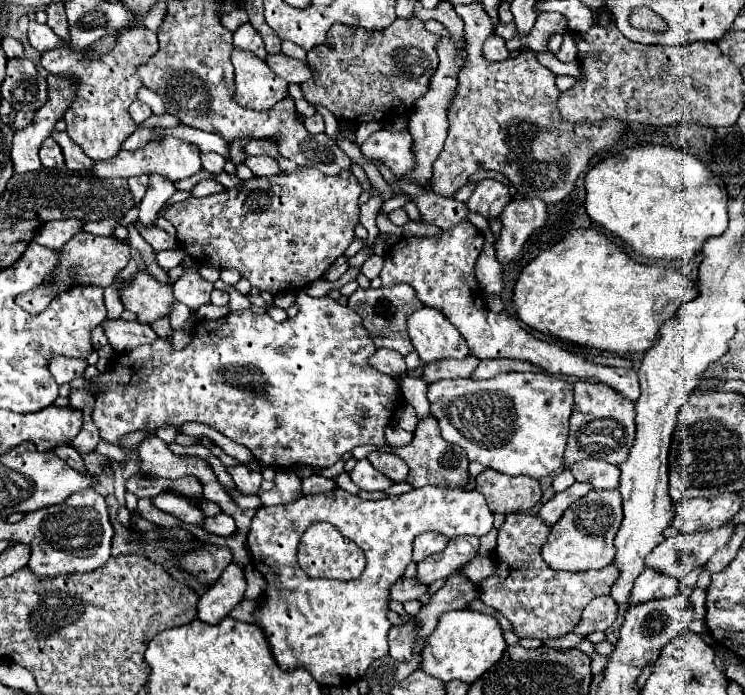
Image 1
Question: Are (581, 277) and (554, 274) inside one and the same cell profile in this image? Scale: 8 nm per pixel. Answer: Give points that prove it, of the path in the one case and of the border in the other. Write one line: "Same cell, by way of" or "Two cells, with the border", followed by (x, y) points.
Same cell, by way of (568, 276)

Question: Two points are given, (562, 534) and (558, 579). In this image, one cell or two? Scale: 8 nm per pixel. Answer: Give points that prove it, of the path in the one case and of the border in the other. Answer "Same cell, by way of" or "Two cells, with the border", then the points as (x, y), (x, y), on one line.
Two cells, with the border (552, 527), (551, 535), (547, 538), (547, 543), (543, 546), (541, 554), (545, 562), (553, 570), (582, 572), (606, 568), (609, 564), (613, 563)

